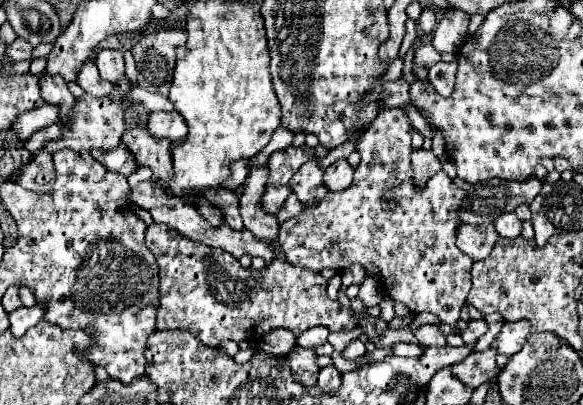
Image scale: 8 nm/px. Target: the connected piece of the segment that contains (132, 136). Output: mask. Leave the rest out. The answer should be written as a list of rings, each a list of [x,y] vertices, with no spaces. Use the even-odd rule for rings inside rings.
[[[134,112],[126,114],[128,130],[122,136],[122,142],[136,158],[136,166],[146,166],[152,170],[152,180],[170,180],[172,178],[172,156],[170,156],[170,140],[158,140],[150,136],[148,128],[138,126],[134,122]]]

